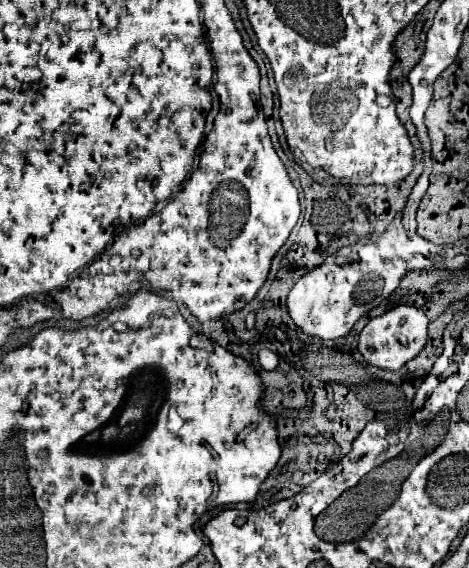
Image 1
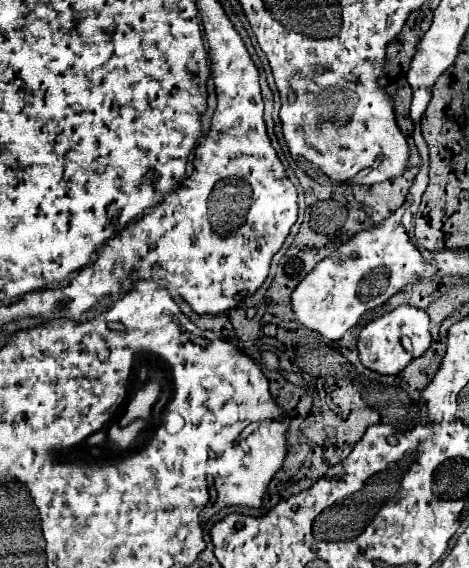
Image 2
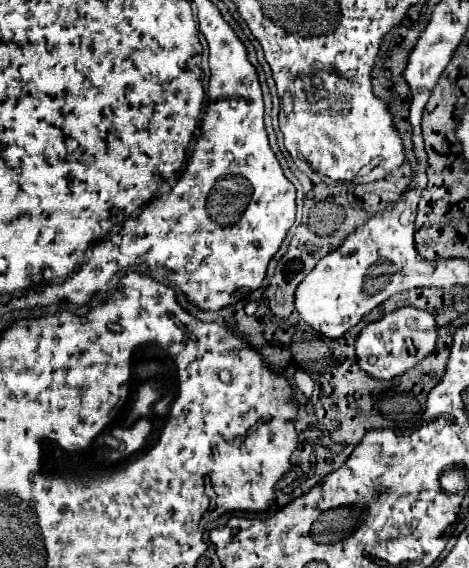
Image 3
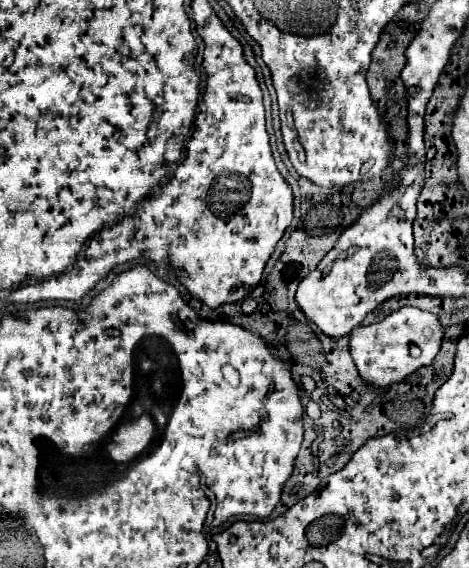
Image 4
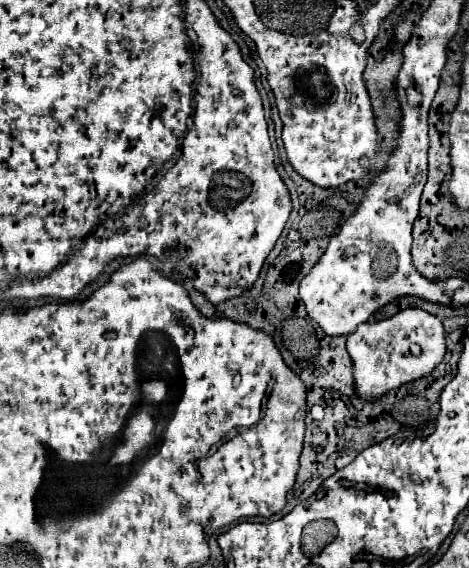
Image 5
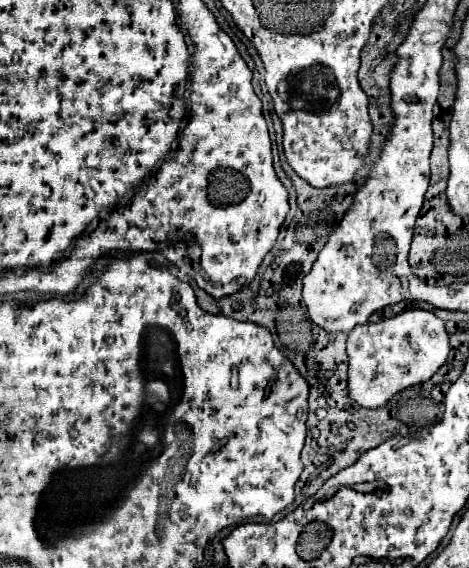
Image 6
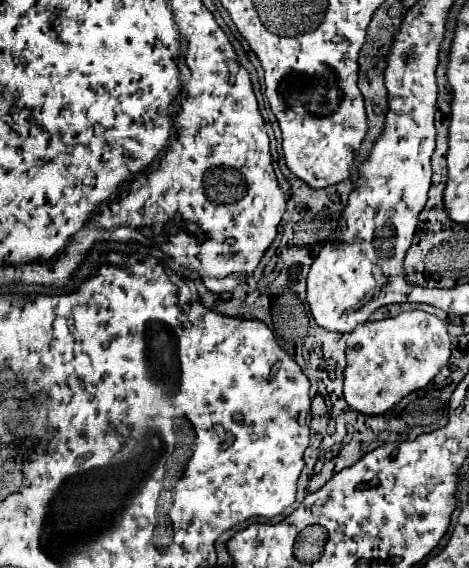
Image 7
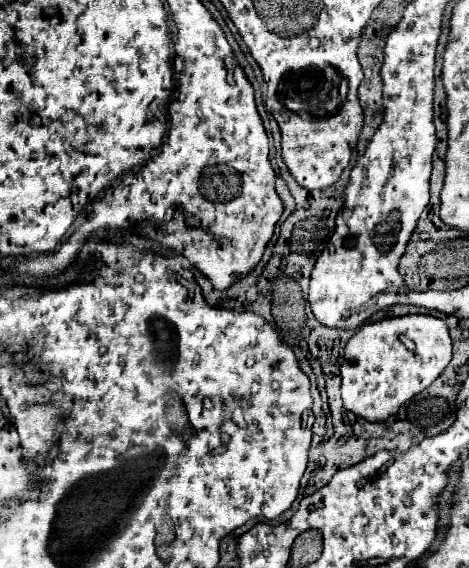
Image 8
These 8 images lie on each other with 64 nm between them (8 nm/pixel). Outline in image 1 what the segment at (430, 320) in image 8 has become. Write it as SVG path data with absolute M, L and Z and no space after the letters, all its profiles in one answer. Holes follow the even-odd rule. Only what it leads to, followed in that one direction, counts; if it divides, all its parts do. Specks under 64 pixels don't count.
M400 304L386 314L372 318L364 330L360 332L358 340L358 350L364 356L364 360L372 366L378 366L382 370L400 370L408 360L416 358L418 352L426 346L428 342L428 318L420 308Z

